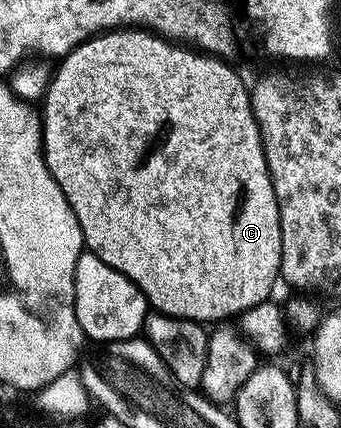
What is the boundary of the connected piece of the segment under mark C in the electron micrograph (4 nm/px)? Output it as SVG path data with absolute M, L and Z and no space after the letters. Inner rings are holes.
M107 30L102 34L94 36L91 40L86 40L84 44L78 44L74 50L68 52L66 56L58 61L59 69L55 72L55 77L51 80L51 85L45 88L45 98L47 101L41 107L41 151L45 162L49 166L49 174L61 186L61 194L69 202L73 214L77 214L77 222L81 226L83 243L86 251L91 252L101 262L106 262L108 266L113 266L113 270L121 270L125 278L129 278L136 286L147 295L147 303L154 311L164 312L166 316L176 316L182 320L197 320L208 322L207 320L221 320L225 316L236 317L248 311L253 306L260 304L262 300L268 299L275 288L275 280L280 279L279 267L281 266L281 218L279 217L279 207L277 206L277 194L273 194L273 182L271 175L267 172L267 163L263 154L263 143L259 138L259 124L253 118L251 110L251 97L248 85L243 85L243 80L234 72L232 65L226 60L220 60L217 56L208 56L198 50L192 50L187 46L176 46L172 41L147 30Z

